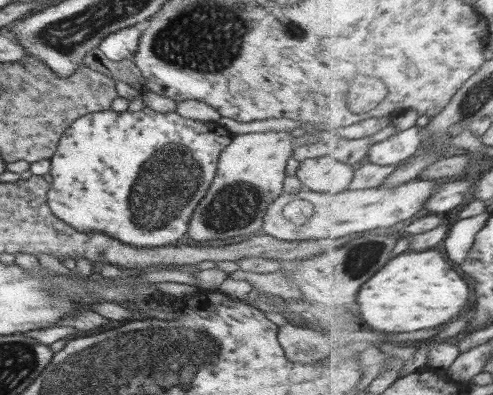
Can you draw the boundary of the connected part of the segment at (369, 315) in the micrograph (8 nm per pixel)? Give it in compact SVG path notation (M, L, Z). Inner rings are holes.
M438 250L404 252L390 260L372 280L359 290L358 300L364 318L353 318L354 324L368 320L376 330L414 332L436 328L462 314L470 304L470 286L454 270L454 264Z

